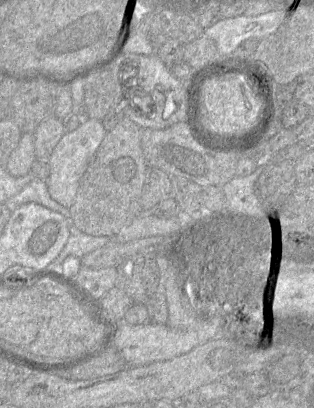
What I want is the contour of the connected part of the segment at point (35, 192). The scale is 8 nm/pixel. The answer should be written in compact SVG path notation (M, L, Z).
M34 177L19 193L6 200L4 204L12 212L19 206L29 202L38 203L58 212L70 221L69 208L62 206L50 196L45 180Z

